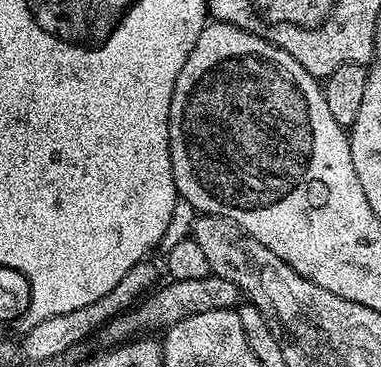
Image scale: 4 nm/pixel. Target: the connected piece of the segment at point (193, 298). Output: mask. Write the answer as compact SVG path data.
M213 273L208 274L202 279L182 280L181 282L172 280L168 284L169 286L161 285L159 288L153 289L151 294L145 297L134 309L108 322L102 330L102 335L104 334L104 338L108 341L108 344L122 344L131 336L137 335L134 333L138 330L144 330L140 332L150 332L152 328L160 330L173 326L173 324L181 322L184 318L198 316L198 312L231 310L239 307L242 302L239 288L234 284L230 284L230 280L222 280L218 275Z

